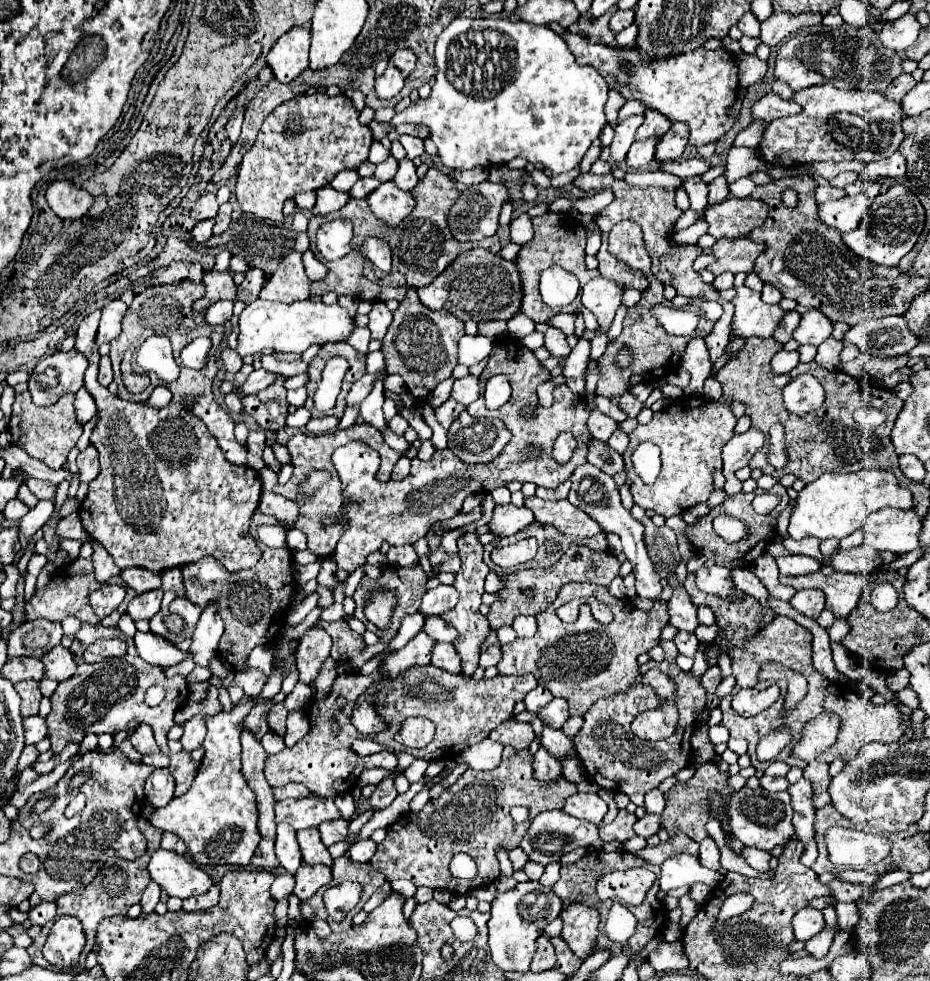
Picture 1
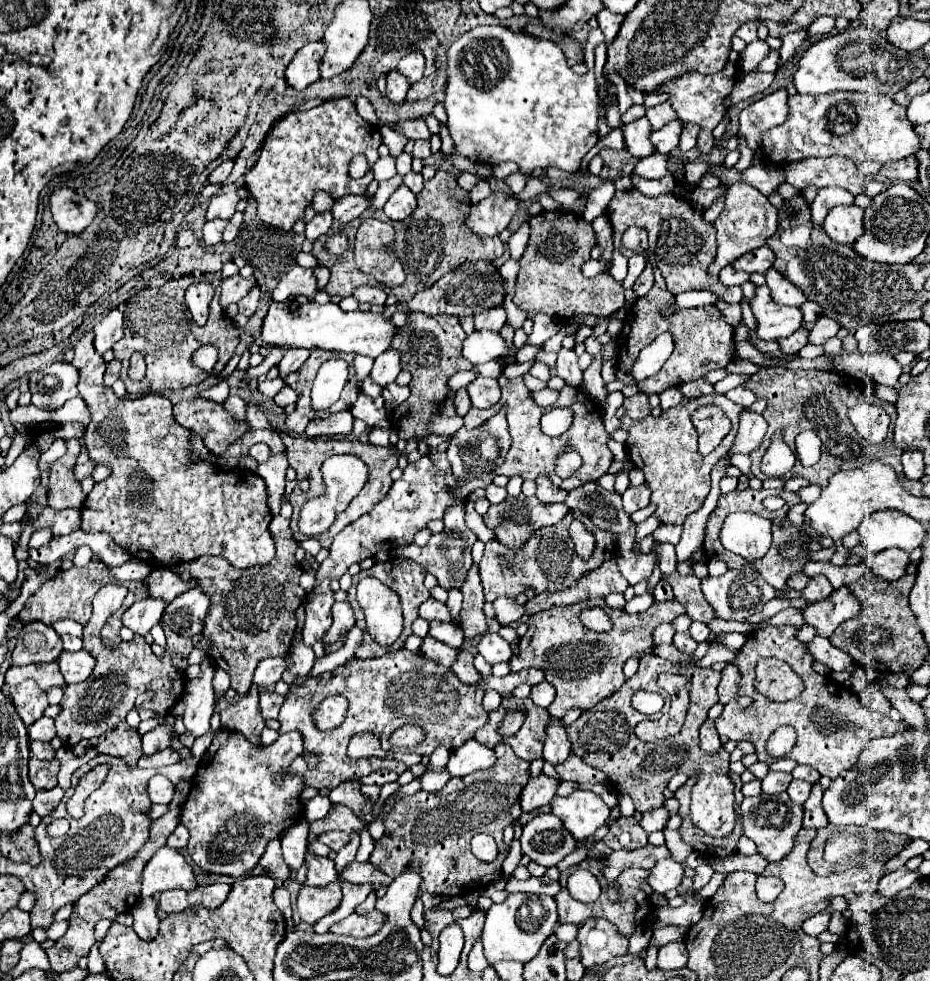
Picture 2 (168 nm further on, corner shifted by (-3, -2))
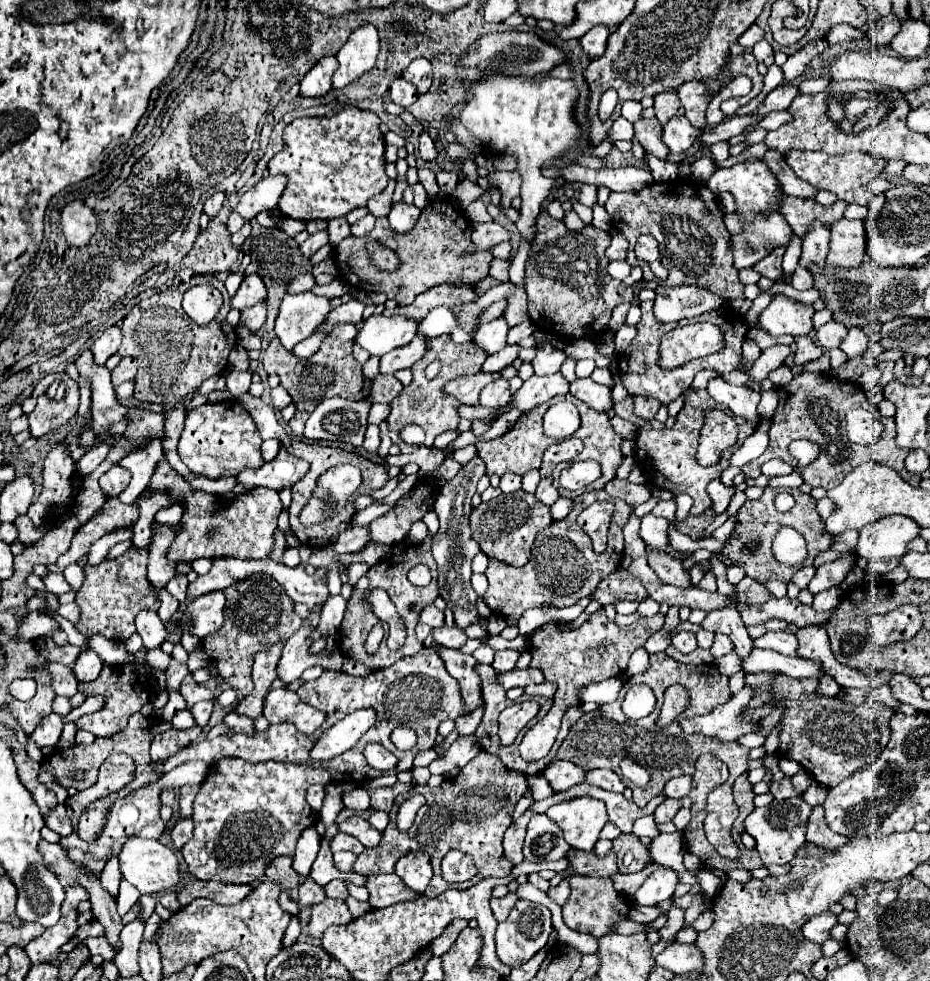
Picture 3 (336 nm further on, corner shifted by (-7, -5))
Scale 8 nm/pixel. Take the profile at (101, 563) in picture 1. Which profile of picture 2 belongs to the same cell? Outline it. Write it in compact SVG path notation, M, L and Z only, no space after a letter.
M132 558L132 560L128 560L126 564L122 564L118 568L110 568L110 572L122 582L126 582L126 580L144 580L150 574L150 566L144 564L138 558Z

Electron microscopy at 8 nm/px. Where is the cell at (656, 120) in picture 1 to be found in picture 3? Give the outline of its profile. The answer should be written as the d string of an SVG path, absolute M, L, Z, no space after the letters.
M674 91L668 93L660 93L654 97L654 111L656 111L656 119L666 125L670 119L674 117L682 117L682 103L678 99L678 95Z

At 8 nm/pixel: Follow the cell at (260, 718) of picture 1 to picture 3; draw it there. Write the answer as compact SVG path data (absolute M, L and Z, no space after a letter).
M272 689L264 699L264 717L270 723L290 721L302 733L314 733L326 721L326 713L302 703L294 691Z

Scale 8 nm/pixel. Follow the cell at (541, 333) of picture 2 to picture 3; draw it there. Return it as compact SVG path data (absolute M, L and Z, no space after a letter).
M506 345L500 353L490 355L490 357L484 361L482 371L484 371L484 373L496 373L496 371L500 371L500 369L508 367L514 359L518 359L520 349L522 349L520 345Z

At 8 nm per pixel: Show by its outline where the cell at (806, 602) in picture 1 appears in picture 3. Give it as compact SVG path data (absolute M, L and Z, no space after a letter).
M846 555L846 557L840 557L836 561L824 563L822 567L816 569L816 575L808 585L808 591L812 595L818 595L820 591L826 591L830 587L840 585L844 581L844 577L848 575L848 571L852 569L854 561L856 561L856 555Z

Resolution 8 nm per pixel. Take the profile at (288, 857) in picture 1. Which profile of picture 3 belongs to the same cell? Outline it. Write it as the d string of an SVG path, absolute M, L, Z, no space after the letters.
M308 827L302 831L298 843L296 843L296 851L294 851L294 871L300 873L302 877L306 877L310 873L310 867L318 855L320 849L320 835L314 827Z

